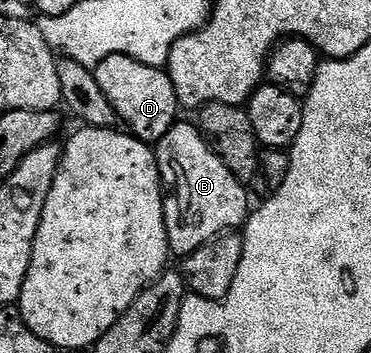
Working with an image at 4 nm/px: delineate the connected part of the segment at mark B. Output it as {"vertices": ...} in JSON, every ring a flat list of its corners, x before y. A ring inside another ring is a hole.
{"vertices":[[177,121,154,148,163,181,165,229,172,252,182,257,224,233,234,232,246,224,248,188,239,182,213,153,207,138,194,122]]}

